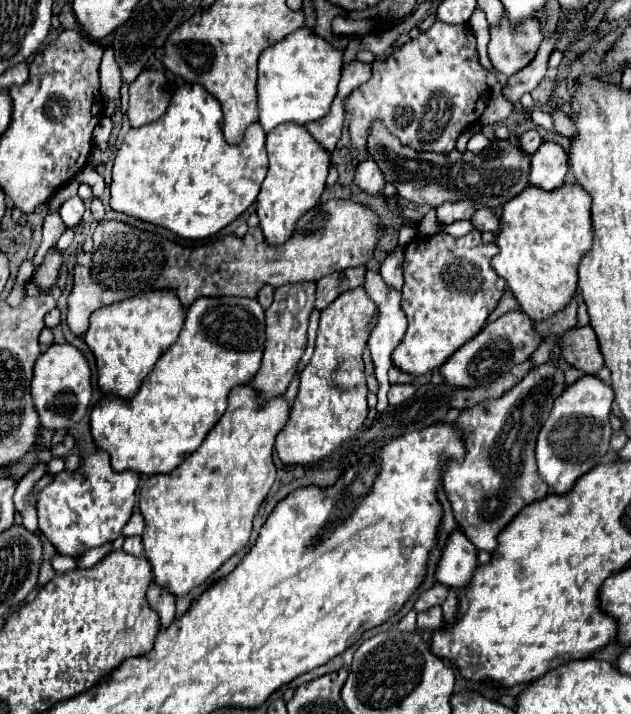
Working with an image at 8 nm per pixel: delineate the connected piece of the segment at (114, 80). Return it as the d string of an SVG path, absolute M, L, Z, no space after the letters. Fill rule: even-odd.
M106 48L100 64L100 92L104 98L114 100L114 94L118 94L120 86L122 86L122 80L120 80L118 64L114 60L114 50Z

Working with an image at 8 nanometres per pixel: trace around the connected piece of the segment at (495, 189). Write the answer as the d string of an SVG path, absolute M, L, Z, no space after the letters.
M374 122L368 134L368 154L380 166L384 180L394 184L398 196L408 202L428 204L438 208L444 202L472 200L474 204L484 204L488 208L504 206L510 198L520 194L528 186L530 156L518 148L518 136L508 140L492 140L480 154L472 152L450 152L450 154L432 154L432 152L414 152L412 148L400 144L382 122Z

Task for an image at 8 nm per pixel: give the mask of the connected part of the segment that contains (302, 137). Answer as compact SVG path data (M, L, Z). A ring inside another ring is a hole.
M280 124L274 128L274 132L266 136L266 148L270 166L256 200L256 214L260 218L260 228L266 242L270 246L278 246L294 234L300 216L318 204L320 194L324 192L330 156L318 148L318 142L312 140L312 136L306 134L306 128L300 124Z

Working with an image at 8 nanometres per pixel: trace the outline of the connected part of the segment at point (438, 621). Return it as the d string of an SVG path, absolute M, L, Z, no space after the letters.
M440 606L428 608L426 612L418 614L418 628L436 630L438 626L442 626L442 610L440 610Z

